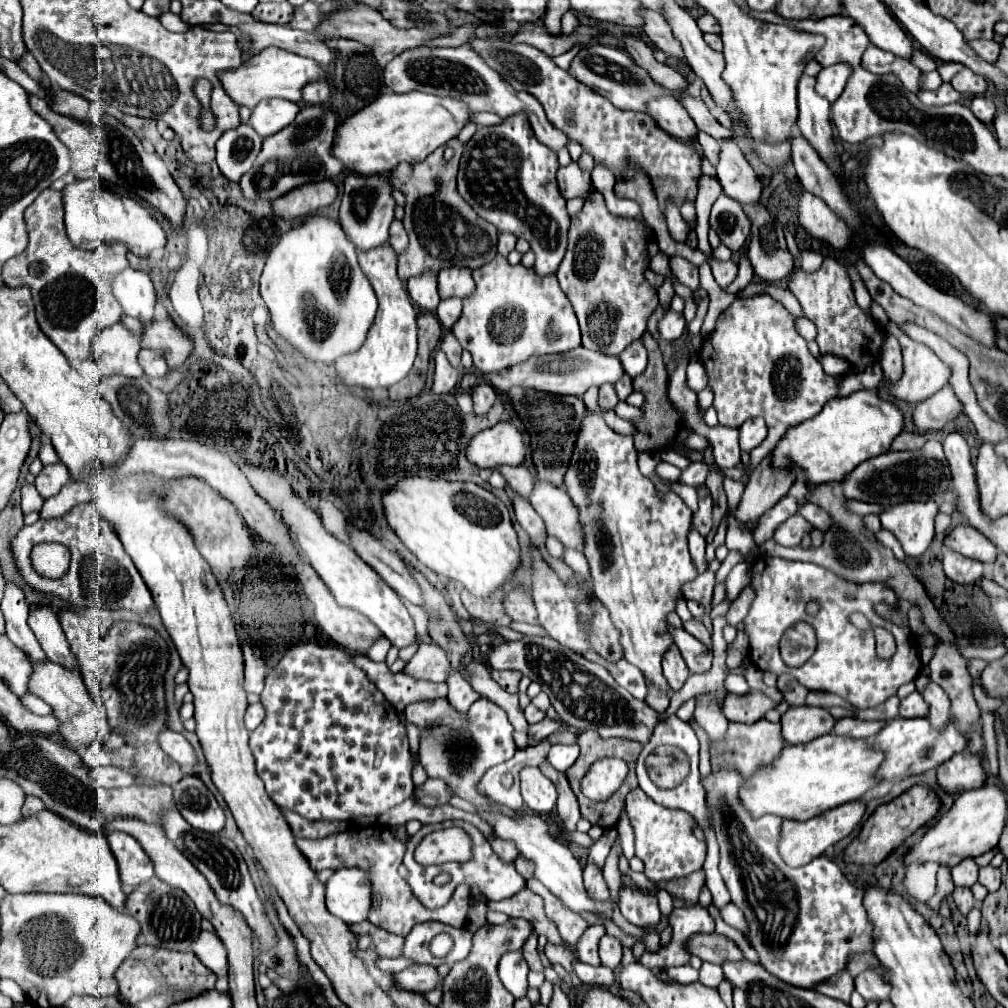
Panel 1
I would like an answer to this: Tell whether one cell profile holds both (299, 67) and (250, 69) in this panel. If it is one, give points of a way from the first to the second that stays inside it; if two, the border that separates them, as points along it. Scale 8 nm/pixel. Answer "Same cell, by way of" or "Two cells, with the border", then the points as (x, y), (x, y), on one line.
Same cell, by way of (275, 65)

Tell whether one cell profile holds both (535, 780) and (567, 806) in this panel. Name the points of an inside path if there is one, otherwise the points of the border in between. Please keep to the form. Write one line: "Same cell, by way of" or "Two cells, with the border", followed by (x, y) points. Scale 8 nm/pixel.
Two cells, with the border (539, 767), (541, 772), (548, 776), (556, 786), (558, 798), (555, 812)

